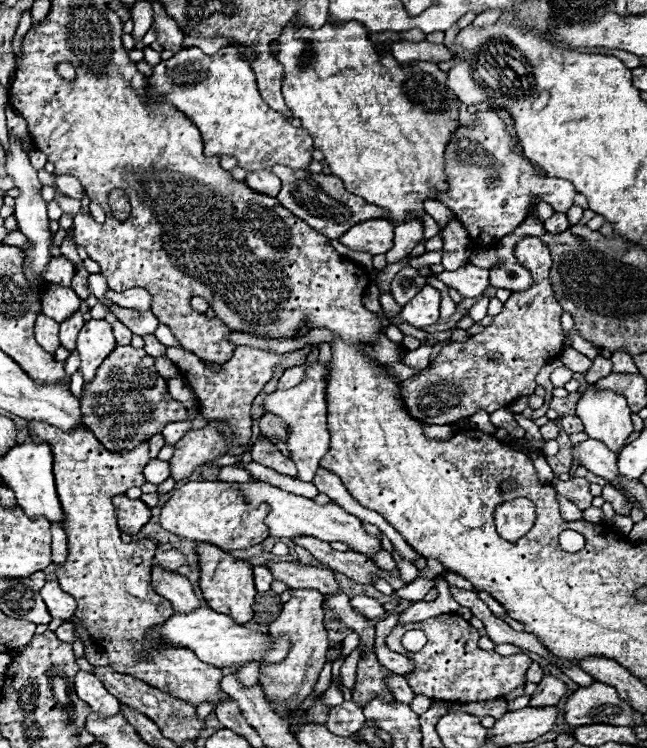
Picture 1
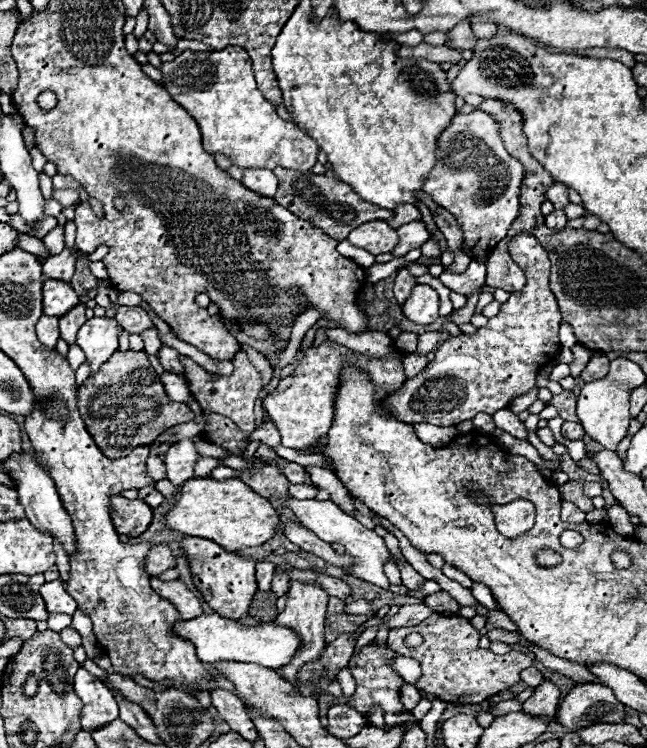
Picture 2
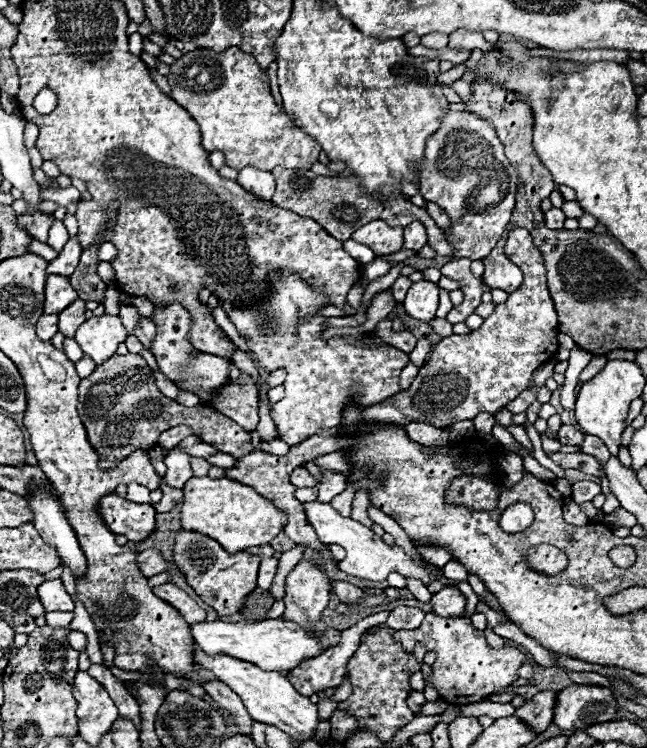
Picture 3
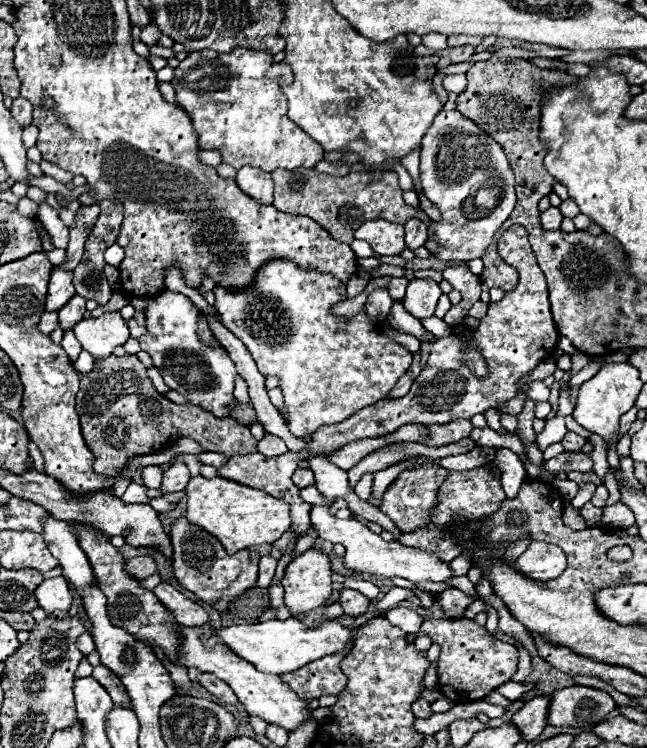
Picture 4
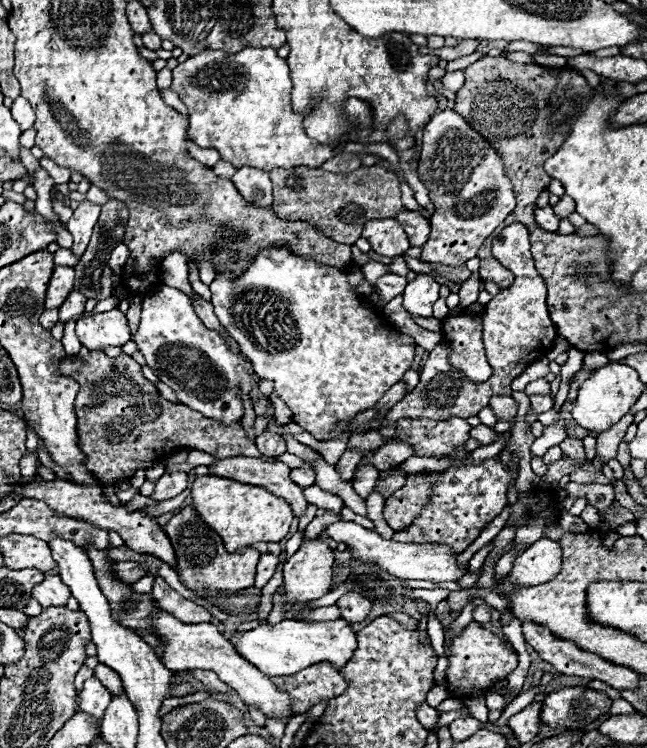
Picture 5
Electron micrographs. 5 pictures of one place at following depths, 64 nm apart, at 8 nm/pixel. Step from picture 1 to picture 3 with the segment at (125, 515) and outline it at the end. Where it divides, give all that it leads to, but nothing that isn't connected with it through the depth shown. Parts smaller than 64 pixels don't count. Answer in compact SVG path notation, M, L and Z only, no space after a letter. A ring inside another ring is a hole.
M116 494L104 496L100 514L112 534L126 536L130 542L142 542L156 530L156 510L150 504L126 502Z

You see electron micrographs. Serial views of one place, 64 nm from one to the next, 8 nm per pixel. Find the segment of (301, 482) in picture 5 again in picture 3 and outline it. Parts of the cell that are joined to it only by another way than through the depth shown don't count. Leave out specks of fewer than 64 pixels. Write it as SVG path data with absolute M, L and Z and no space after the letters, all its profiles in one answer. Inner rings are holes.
M304 466L296 468L296 470L290 474L290 480L292 480L292 484L298 486L298 488L310 488L310 486L316 486L316 484L318 484L318 480L316 480Z

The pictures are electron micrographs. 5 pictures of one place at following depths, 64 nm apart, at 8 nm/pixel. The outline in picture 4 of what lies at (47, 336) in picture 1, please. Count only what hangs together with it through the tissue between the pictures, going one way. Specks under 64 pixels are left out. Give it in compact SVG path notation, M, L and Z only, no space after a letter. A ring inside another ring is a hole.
M44 312L40 318L40 324L38 324L40 332L50 334L56 326L58 326L58 312Z

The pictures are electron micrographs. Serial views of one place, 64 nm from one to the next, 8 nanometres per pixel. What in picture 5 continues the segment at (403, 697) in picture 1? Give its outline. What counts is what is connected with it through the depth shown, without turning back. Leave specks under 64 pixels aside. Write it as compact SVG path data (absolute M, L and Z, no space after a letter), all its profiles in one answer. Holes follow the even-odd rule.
M422 704L422 706L418 708L416 716L418 716L420 724L422 724L426 730L434 730L436 724L438 724L438 712L436 712L432 706L428 706L428 704Z

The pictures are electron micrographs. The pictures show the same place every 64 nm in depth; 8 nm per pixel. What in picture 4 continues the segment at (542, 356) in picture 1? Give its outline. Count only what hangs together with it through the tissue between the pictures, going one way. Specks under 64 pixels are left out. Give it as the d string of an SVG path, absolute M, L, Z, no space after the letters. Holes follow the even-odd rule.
M510 226L504 230L498 240L500 258L516 268L518 284L512 292L506 292L500 302L488 304L488 314L480 318L480 326L472 342L482 352L488 364L488 376L476 378L470 370L460 362L462 356L462 340L456 336L440 338L432 344L432 352L428 356L426 366L420 376L414 380L412 390L398 400L380 400L340 424L324 426L312 434L312 442L308 442L308 450L316 454L326 454L334 448L342 448L352 440L360 438L376 438L390 434L404 426L406 422L416 424L448 424L448 420L466 418L470 420L476 414L482 414L488 408L496 408L506 400L516 396L516 382L528 376L538 362L542 362L558 344L558 330L554 318L550 314L546 278L538 268L536 256L528 242L528 232L524 226ZM260 452L246 454L246 456L232 456L224 466L218 468L218 476L234 480L234 482L240 482L240 484L246 484L246 486L252 486L252 488L258 488L258 490L264 490L274 498L286 500L290 504L290 510L292 510L290 516L292 516L294 532L302 536L310 528L310 504L306 504L300 498L300 488L296 488L292 484L292 472L296 470L296 464L300 460L304 460L304 458L306 458L304 452L300 452L300 454L286 452L284 456L272 456L272 458L264 458Z

